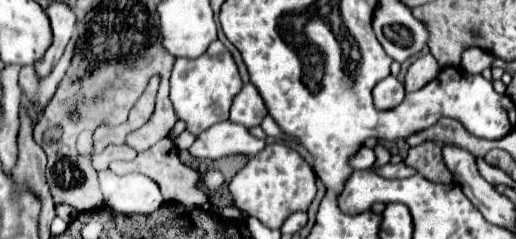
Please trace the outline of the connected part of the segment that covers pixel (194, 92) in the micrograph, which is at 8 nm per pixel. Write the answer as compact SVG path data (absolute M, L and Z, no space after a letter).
M215 40L205 54L199 58L177 58L171 72L171 104L179 120L185 122L187 132L193 136L199 136L203 130L211 128L217 122L223 122L229 118L231 100L237 96L237 92L243 88L243 82L239 78L237 66L229 54L229 50Z

